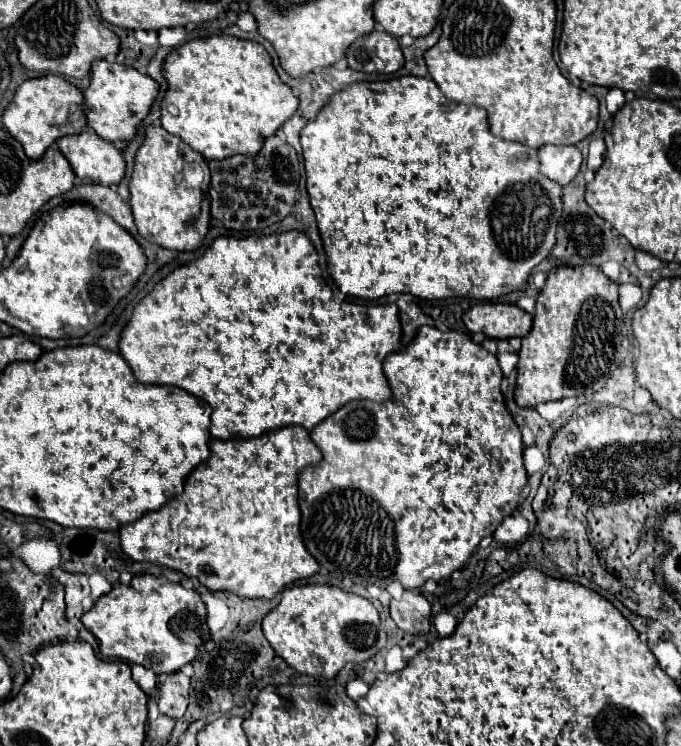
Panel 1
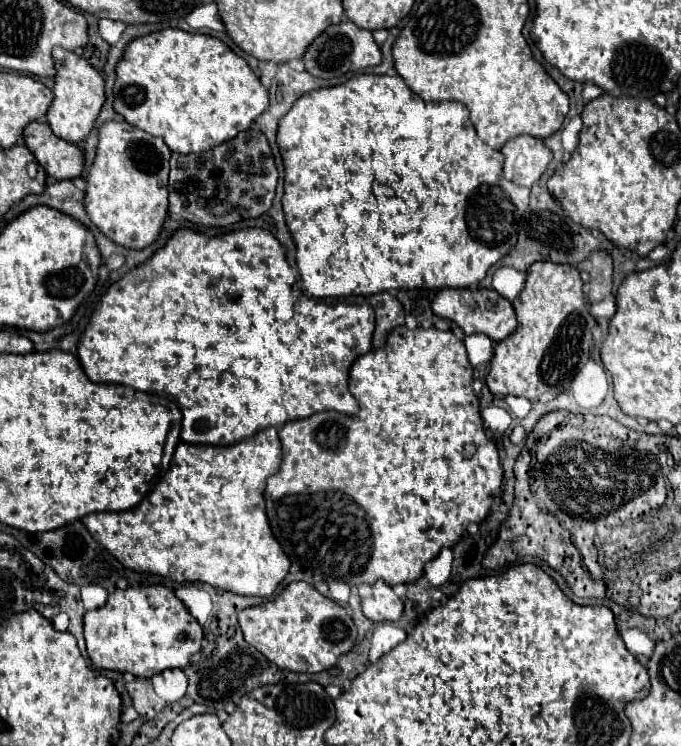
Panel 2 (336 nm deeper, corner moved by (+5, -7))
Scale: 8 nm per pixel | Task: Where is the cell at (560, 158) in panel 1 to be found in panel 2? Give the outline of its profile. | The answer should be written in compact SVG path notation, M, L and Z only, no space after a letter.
M527 134L515 136L505 142L501 148L505 156L503 176L517 186L533 186L537 178L545 172L545 166L551 162L553 154L543 144L541 138L533 138Z

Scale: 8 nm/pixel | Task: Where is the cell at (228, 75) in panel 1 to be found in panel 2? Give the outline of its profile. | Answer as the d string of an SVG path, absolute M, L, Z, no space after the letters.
M179 28L149 32L129 42L115 66L113 110L121 114L131 126L147 130L151 136L163 138L163 142L173 152L189 154L219 146L225 142L225 138L235 138L235 134L247 130L253 120L265 112L265 106L269 106L267 88L259 82L255 72L241 56L237 56L213 36L191 34Z

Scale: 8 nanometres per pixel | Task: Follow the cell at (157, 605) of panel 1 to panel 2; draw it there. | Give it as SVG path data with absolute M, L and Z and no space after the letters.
M137 586L127 590L117 590L109 594L107 604L85 612L85 642L87 654L97 668L131 672L137 678L151 678L167 668L185 668L189 658L201 650L203 628L199 622L185 610L185 604L175 596L167 586Z

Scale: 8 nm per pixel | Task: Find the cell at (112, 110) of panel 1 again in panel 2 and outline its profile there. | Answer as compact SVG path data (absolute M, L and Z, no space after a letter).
M55 48L53 62L55 62L55 84L53 84L53 102L47 110L47 122L55 136L79 144L91 132L95 118L105 102L105 80L85 58L77 56L71 50Z

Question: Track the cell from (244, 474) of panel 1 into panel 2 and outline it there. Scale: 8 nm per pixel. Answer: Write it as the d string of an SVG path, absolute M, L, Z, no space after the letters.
M265 428L249 440L231 446L179 442L169 470L157 486L131 510L95 512L83 518L89 534L105 546L125 568L167 576L175 582L207 582L241 596L271 596L289 572L289 558L269 530L265 516L265 480L281 466L277 428Z

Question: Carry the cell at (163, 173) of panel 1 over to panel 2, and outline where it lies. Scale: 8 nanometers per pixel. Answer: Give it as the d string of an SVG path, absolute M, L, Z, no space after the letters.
M107 120L99 128L97 154L85 178L87 190L83 194L83 206L91 222L117 246L139 250L143 246L149 246L159 236L161 226L167 218L167 206L169 206L167 186L165 186L169 176L169 158L171 158L171 150L165 146L161 138L147 134L145 130L139 130L125 120Z

